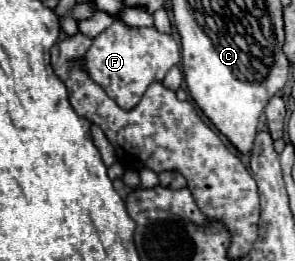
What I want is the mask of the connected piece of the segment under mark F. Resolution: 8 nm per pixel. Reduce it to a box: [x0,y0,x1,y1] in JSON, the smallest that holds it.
[85,21,179,109]

